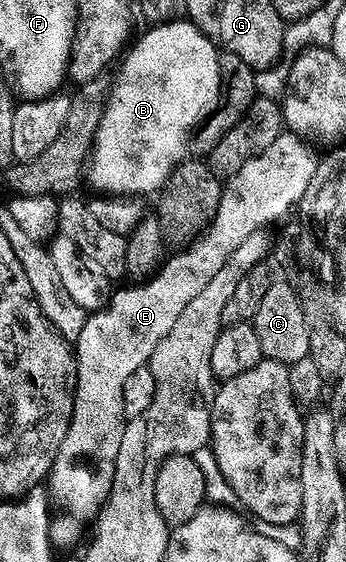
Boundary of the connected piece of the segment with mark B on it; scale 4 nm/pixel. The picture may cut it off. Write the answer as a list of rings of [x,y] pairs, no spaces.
[[[179,20],[149,27],[150,31],[125,51],[114,87],[101,107],[92,149],[88,154],[88,176],[96,191],[106,196],[147,196],[161,191],[175,166],[188,154],[190,131],[204,111],[213,106],[220,92],[219,47],[193,22]]]

